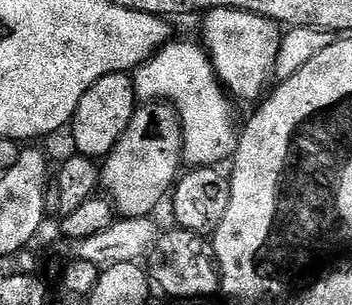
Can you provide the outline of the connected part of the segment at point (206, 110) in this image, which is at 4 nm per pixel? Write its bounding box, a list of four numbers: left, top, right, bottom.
[131,42,238,166]

